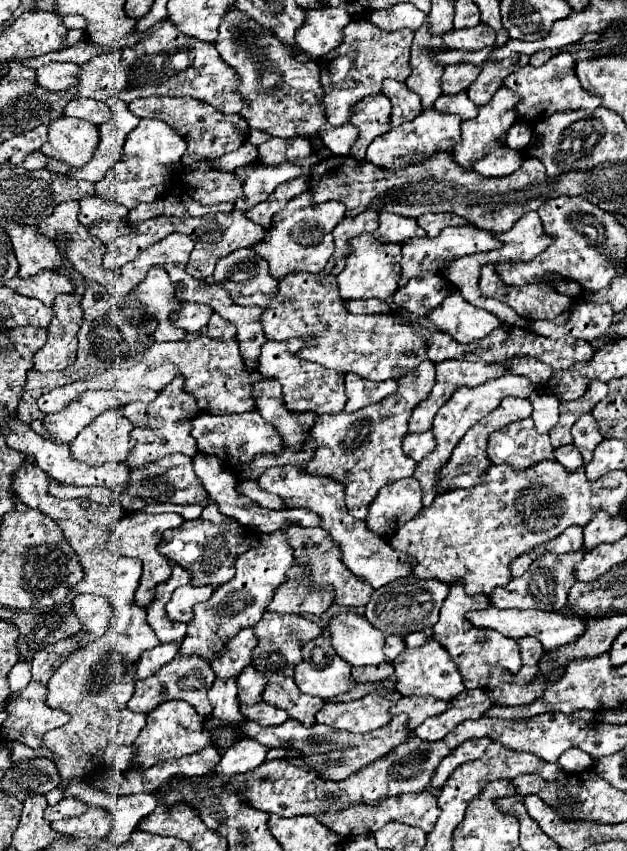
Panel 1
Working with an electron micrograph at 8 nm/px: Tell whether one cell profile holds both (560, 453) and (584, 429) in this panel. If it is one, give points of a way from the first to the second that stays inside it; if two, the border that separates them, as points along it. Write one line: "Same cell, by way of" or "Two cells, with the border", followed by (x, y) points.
Two cells, with the border (572, 443), (577, 447), (577, 450), (582, 454), (584, 464)

